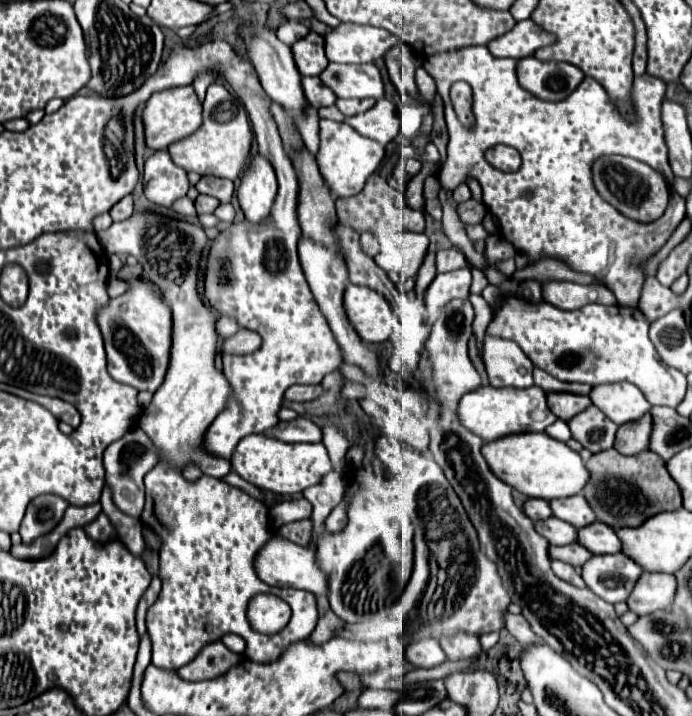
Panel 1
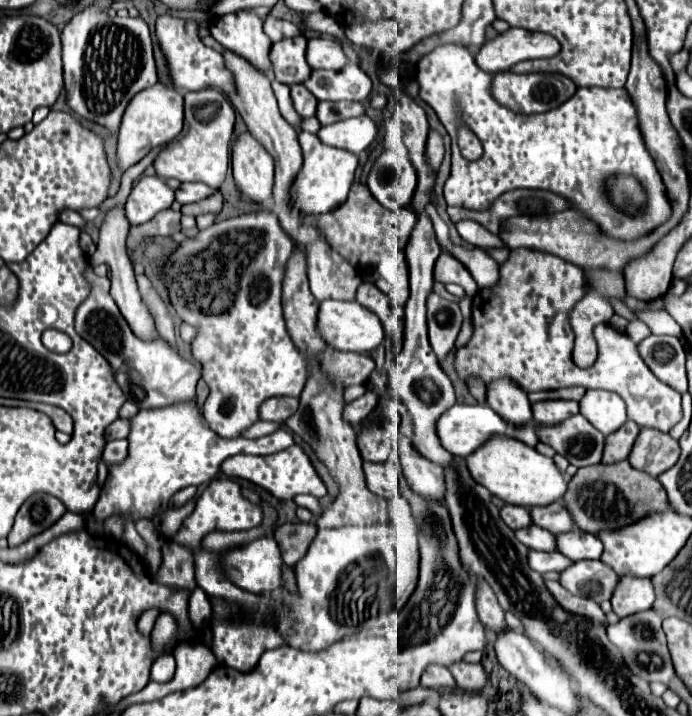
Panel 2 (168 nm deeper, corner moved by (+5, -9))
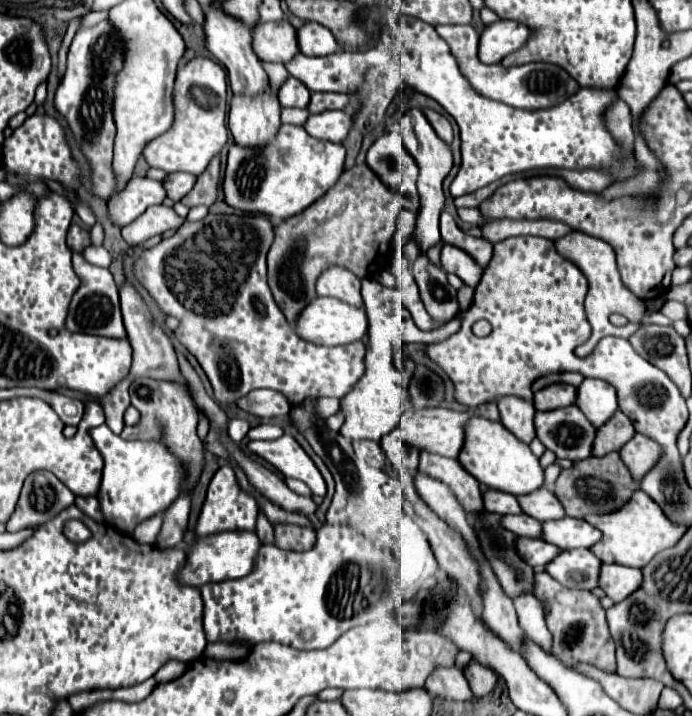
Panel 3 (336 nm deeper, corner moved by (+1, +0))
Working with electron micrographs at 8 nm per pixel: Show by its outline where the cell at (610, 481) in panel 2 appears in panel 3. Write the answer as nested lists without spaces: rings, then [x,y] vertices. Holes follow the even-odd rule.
[[[610,452],[602,458],[590,456],[586,460],[578,460],[572,464],[572,468],[562,470],[556,480],[556,498],[564,506],[566,514],[572,518],[584,518],[586,514],[610,514],[622,508],[632,492],[638,488],[638,484],[630,478],[628,468],[620,462],[618,452]]]

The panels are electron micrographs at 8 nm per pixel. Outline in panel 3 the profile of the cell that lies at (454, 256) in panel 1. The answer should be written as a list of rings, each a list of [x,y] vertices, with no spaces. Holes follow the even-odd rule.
[[[444,244],[442,248],[442,268],[448,274],[456,274],[458,278],[462,278],[462,282],[466,286],[476,286],[482,278],[482,266],[464,250]]]

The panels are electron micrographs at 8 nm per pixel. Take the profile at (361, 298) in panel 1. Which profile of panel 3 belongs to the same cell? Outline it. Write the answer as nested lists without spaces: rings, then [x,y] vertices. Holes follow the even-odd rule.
[[[316,298],[310,302],[310,306],[302,310],[300,318],[296,318],[292,328],[298,334],[298,338],[306,342],[314,342],[320,346],[340,346],[362,340],[368,330],[368,318],[362,308],[348,306],[346,302],[340,302],[336,298]]]

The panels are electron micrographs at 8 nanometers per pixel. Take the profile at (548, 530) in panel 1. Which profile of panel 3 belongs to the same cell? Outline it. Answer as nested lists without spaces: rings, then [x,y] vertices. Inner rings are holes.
[[[506,514],[504,518],[500,518],[500,526],[514,532],[516,536],[526,536],[526,538],[540,538],[542,534],[542,526],[538,520],[526,516],[526,514]]]

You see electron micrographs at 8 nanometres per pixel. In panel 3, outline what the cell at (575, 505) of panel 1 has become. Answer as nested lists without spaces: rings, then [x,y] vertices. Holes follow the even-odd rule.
[[[544,486],[530,492],[530,494],[524,494],[524,496],[518,496],[516,498],[522,512],[536,518],[538,522],[546,522],[546,520],[558,520],[558,518],[564,518],[564,508],[560,506],[558,498],[546,490]]]

